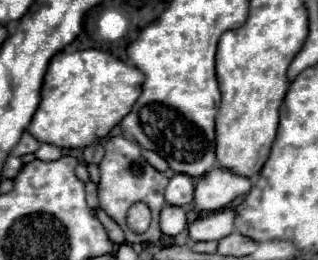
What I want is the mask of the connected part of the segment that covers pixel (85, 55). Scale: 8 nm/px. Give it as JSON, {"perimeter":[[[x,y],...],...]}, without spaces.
{"perimeter":[[[80,50],[80,52],[58,52],[48,66],[48,72],[44,76],[42,84],[42,100],[38,104],[38,110],[28,126],[28,132],[46,144],[54,144],[58,148],[86,148],[100,138],[106,138],[114,126],[120,124],[120,120],[130,112],[130,106],[138,100],[138,94],[142,92],[144,74],[118,58],[114,58],[108,52],[102,50]]]}

